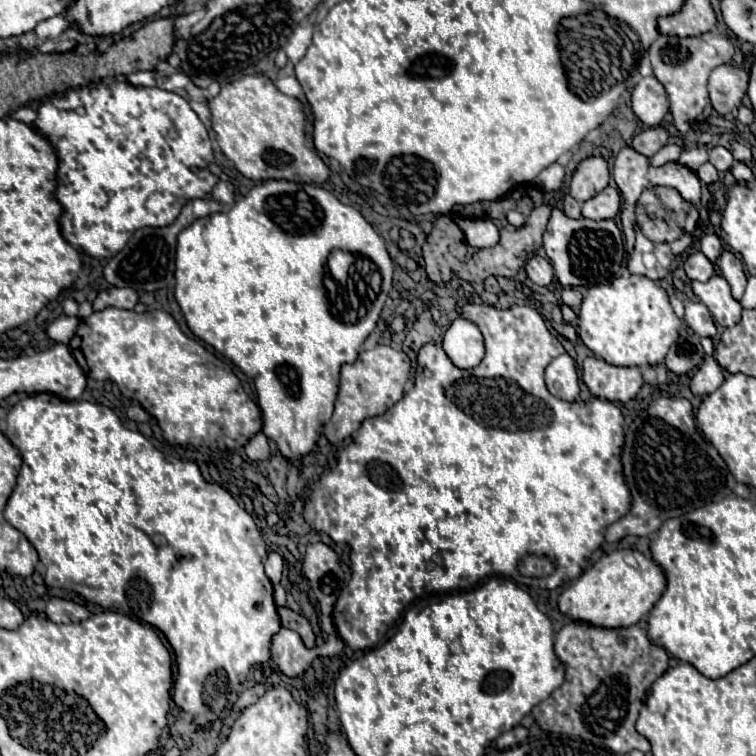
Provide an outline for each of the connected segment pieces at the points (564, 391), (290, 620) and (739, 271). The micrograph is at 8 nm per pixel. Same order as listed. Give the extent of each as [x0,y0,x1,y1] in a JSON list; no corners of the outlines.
[[546,353,580,401],[278,607,316,649],[718,251,746,299]]

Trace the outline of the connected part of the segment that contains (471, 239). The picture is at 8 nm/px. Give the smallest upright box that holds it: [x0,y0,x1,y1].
[454,215,500,249]

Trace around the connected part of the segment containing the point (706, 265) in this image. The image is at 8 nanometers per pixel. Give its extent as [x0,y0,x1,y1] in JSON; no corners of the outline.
[684,251,714,281]

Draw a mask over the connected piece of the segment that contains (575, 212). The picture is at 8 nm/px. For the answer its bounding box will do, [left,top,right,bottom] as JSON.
[564,195,582,219]

